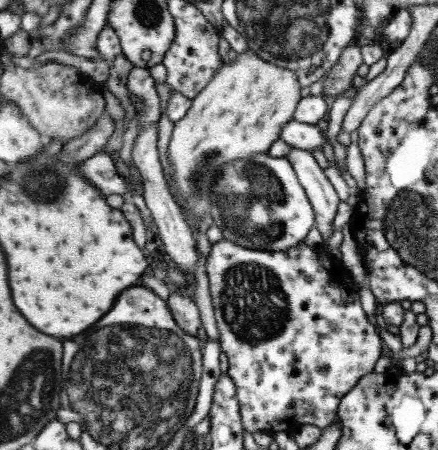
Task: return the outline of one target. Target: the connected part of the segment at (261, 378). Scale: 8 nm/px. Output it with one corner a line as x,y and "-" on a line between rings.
222,239
211,246
211,251
206,257
206,271
209,280
209,291
217,320
217,328
220,334
221,349
229,359
228,374
236,384
238,390
238,402
240,402
240,413
242,423
247,432
254,433
258,430
267,433
293,432
301,425
314,425
320,429
331,424
337,416
337,405
342,397
354,388
358,379
373,371
373,366
381,357
382,341
378,330
371,318
368,318
358,301
358,287
353,281
345,265
336,262
324,252
323,246
310,247
300,244
298,247
288,248
285,252
271,252
270,250
248,249
246,246
238,245
237,242

